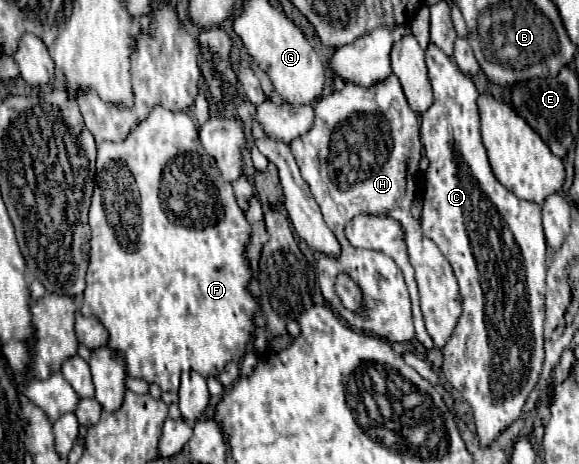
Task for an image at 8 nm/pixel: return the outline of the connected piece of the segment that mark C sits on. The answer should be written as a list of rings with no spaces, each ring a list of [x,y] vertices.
[[[429,42],[429,46],[425,48],[425,62],[429,68],[429,80],[433,86],[433,94],[435,94],[435,102],[433,106],[427,110],[427,114],[423,114],[423,124],[421,124],[421,142],[425,146],[425,156],[429,158],[429,170],[427,170],[427,184],[425,184],[425,198],[423,198],[423,214],[421,214],[421,228],[423,234],[427,238],[431,238],[441,254],[447,258],[447,262],[451,264],[457,284],[459,284],[459,296],[461,296],[461,316],[457,320],[457,326],[451,334],[451,338],[447,340],[447,344],[443,346],[443,374],[445,378],[451,382],[451,386],[455,390],[459,390],[463,394],[463,398],[467,398],[467,402],[471,404],[473,410],[473,418],[475,418],[475,426],[477,426],[477,434],[479,440],[483,444],[489,444],[493,438],[497,438],[499,432],[503,432],[519,414],[521,408],[529,396],[529,392],[533,390],[533,386],[539,380],[539,372],[541,372],[541,364],[543,364],[543,320],[545,320],[545,272],[547,272],[547,252],[545,252],[545,236],[543,236],[543,228],[541,228],[541,206],[533,204],[533,202],[525,202],[519,200],[515,194],[511,194],[491,172],[489,160],[487,160],[487,152],[481,140],[481,124],[479,124],[479,108],[477,108],[477,98],[479,92],[475,88],[475,84],[471,82],[469,76],[465,76],[455,62],[443,54],[443,50],[439,50],[433,42]]]

